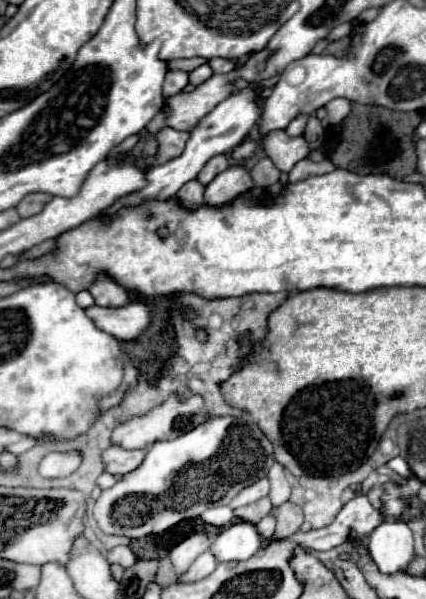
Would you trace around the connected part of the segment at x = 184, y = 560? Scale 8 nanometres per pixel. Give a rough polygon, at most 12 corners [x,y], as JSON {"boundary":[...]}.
{"boundary":[[193,533],[169,557],[177,573],[187,571],[211,541]]}

